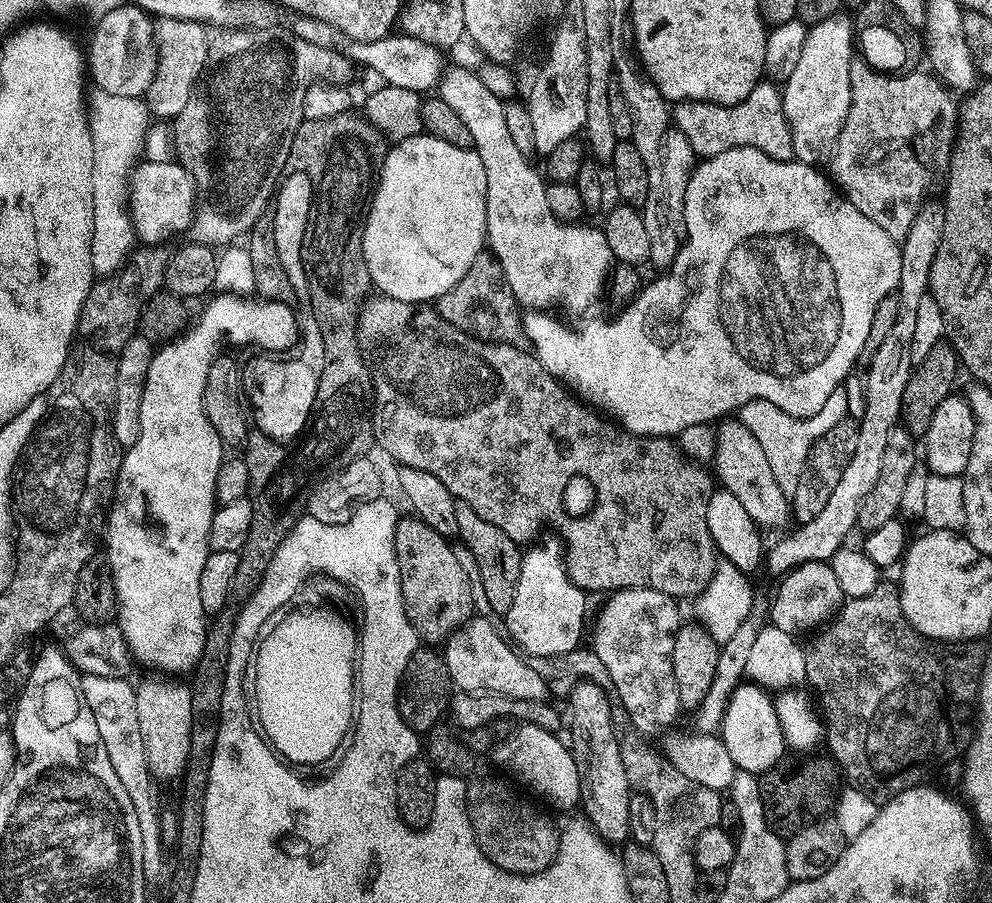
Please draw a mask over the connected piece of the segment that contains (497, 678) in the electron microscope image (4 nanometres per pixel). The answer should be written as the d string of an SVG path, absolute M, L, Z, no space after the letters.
M476 614L443 641L442 655L453 685L462 692L493 692L527 700L543 697L546 692L543 680L530 670L525 657L501 636L492 629L486 617Z

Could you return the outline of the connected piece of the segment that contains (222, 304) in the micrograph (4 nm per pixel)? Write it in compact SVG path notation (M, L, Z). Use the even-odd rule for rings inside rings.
M216 294L208 302L209 304L201 310L200 317L197 320L195 317L175 340L161 343L153 351L152 364L146 370L146 380L142 390L142 398L140 399L140 428L134 434L132 445L123 453L120 462L120 472L116 475L114 481L114 499L106 516L106 536L108 532L106 555L108 557L108 565L114 574L118 623L128 643L128 649L131 650L133 657L139 663L141 660L144 664L152 664L151 667L170 674L184 674L184 671L187 673L189 670L195 669L198 658L202 654L202 646L206 642L206 634L208 633L208 620L206 619L206 613L202 610L202 598L198 594L198 577L202 575L202 566L200 564L206 562L210 551L208 546L210 522L212 521L213 509L218 504L216 499L216 479L218 478L220 464L226 459L226 448L225 445L221 444L214 426L210 426L210 422L204 413L206 374L210 374L210 366L216 361L218 353L221 350L228 350L228 347L236 350L241 346L255 346L268 354L284 354L287 353L284 352L287 348L293 347L292 349L295 349L298 341L301 339L300 320L298 316L295 316L297 313L290 305L261 298L249 298L244 294Z

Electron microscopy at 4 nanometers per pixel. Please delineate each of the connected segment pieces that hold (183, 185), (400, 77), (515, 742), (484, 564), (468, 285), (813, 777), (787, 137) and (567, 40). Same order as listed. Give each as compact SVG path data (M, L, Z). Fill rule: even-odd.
M145 159L137 164L130 185L130 211L139 243L144 246L160 246L163 240L168 240L171 236L180 236L183 232L185 235L191 229L193 220L196 219L198 211L196 196L198 197L198 185L183 163L175 164L171 159L166 162L150 162Z
M389 34L376 40L348 40L345 45L342 52L355 65L370 68L382 78L383 83L421 94L433 91L446 72L445 53L441 49L405 34Z
M521 723L509 740L496 748L496 760L505 764L530 791L556 808L572 808L580 804L580 775L572 757L572 749L555 732L547 732L533 724Z
M457 500L454 506L454 514L458 517L458 537L459 543L462 542L468 547L468 552L472 555L472 560L476 563L476 572L480 575L478 588L484 591L484 600L500 614L506 614L510 610L510 602L514 602L514 590L518 582L520 573L520 557L522 555L517 541L512 540L498 526L491 522L486 522L482 514L474 511L474 506L466 506L466 502Z
M491 251L480 252L478 258L470 262L470 270L466 270L466 274L462 274L462 278L458 278L456 285L446 293L448 296L444 296L440 303L441 312L452 323L458 324L467 336L489 344L509 344L522 349L529 347L516 295L510 290L506 274Z
M816 754L807 755L810 756L808 758L781 758L775 766L761 773L759 777L759 794L762 798L767 824L775 832L792 835L798 830L804 829L806 825L823 819L835 809L838 797L842 792L842 773L839 765L827 755L824 755L825 757L812 755Z
M767 82L758 83L754 86L754 90L750 90L750 94L746 94L746 98L737 104L711 104L705 100L681 100L671 109L670 120L674 127L682 130L682 134L686 134L686 142L690 142L690 146L700 158L717 156L726 150L750 146L762 150L775 160L793 159L794 142L784 113L784 98L777 85L775 88Z
M579 22L561 23L560 30L548 48L548 57L532 84L526 97L526 105L530 114L531 129L536 137L533 140L535 151L541 157L548 157L550 150L555 150L558 142L573 139L583 129L586 122L586 90L588 75L586 74L586 46L584 31Z

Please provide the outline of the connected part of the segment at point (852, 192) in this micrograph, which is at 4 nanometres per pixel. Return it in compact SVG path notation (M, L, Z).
M863 58L853 59L850 66L850 114L846 114L842 134L836 143L836 153L830 161L830 176L835 187L847 195L855 208L862 210L864 219L878 222L878 226L882 226L882 230L898 242L906 238L918 205L925 199L920 180L927 178L928 164L919 160L920 152L936 148L941 158L947 158L952 155L958 135L958 104L952 101L953 93L935 75L920 71L889 74L871 68Z

